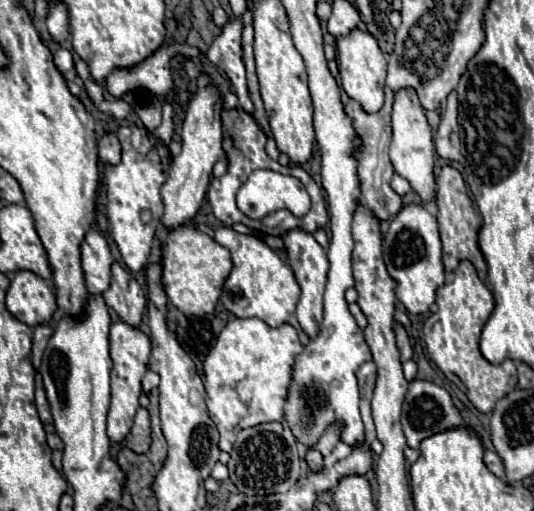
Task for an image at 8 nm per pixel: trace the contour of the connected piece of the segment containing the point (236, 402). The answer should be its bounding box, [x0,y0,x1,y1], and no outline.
[203,318,301,452]

